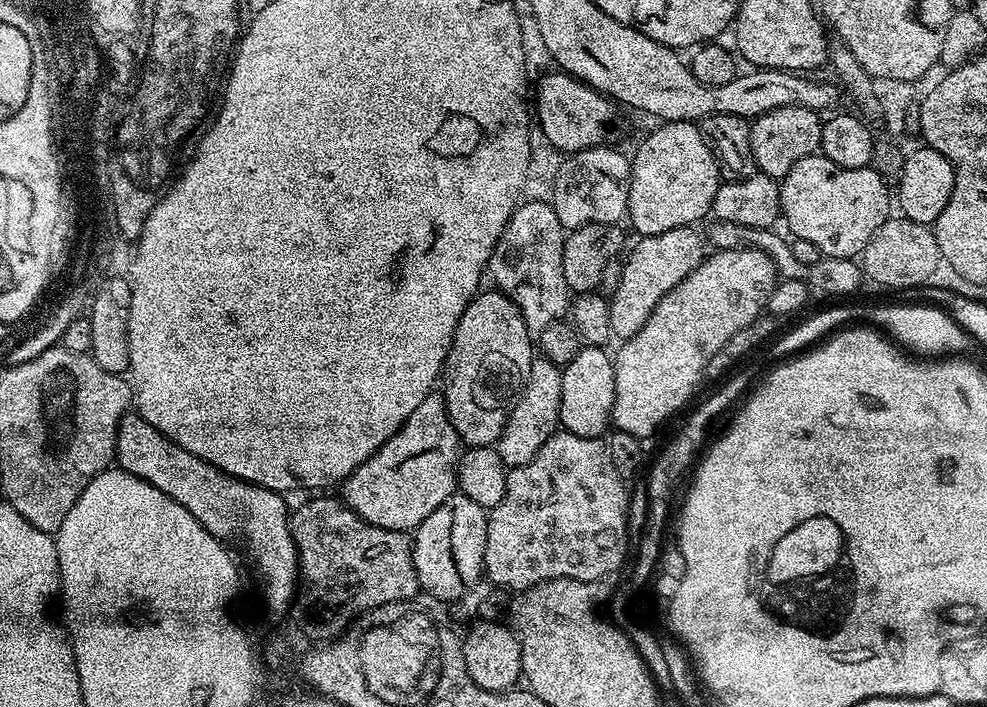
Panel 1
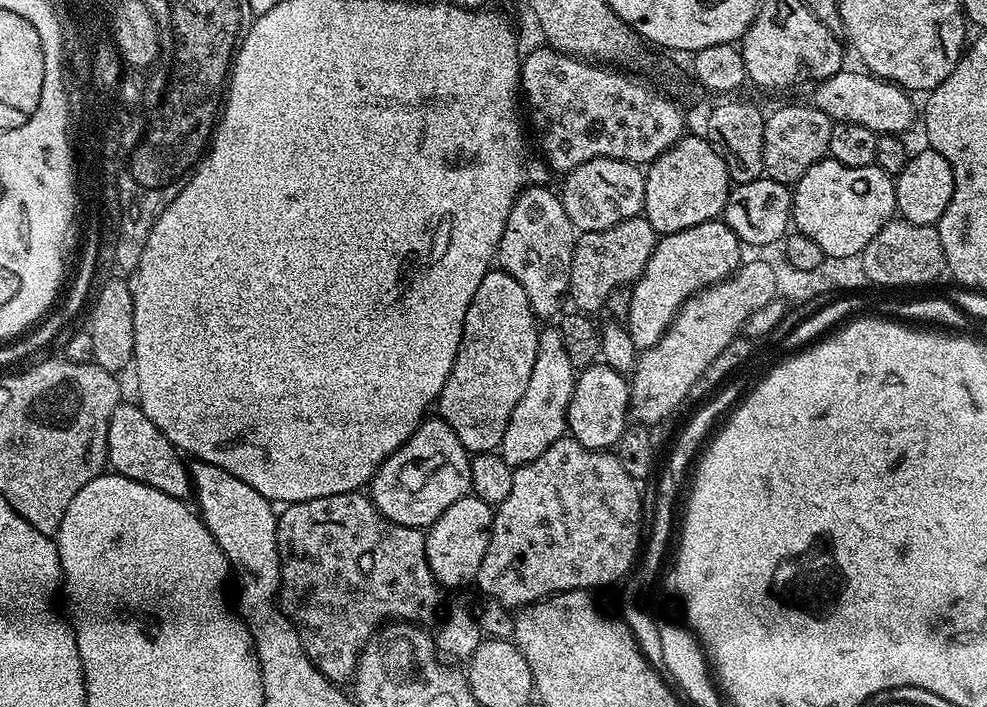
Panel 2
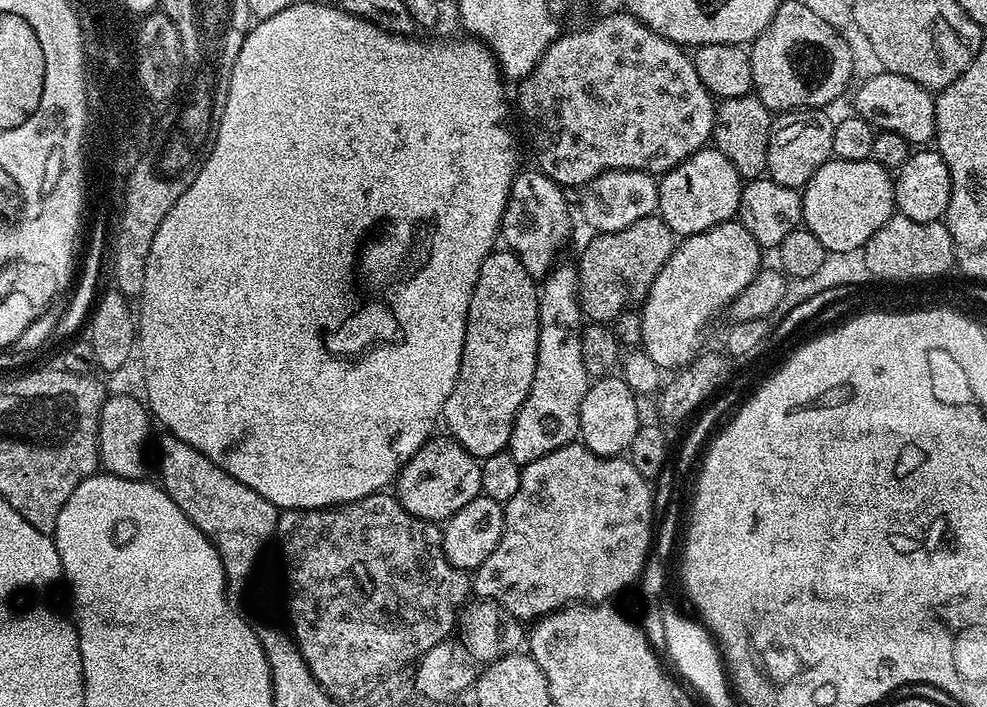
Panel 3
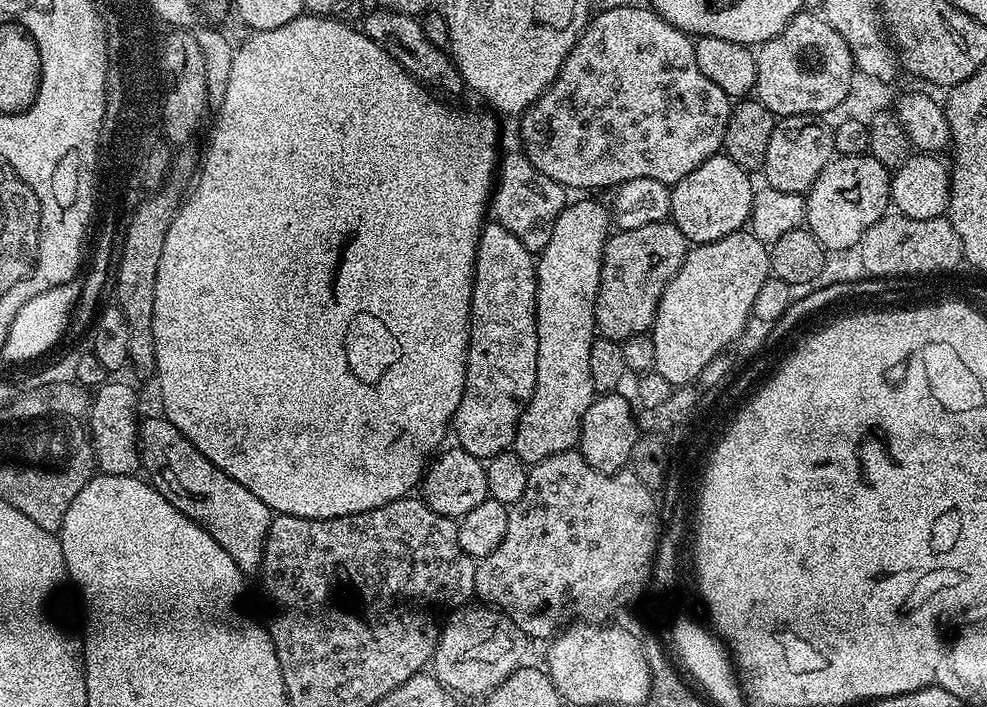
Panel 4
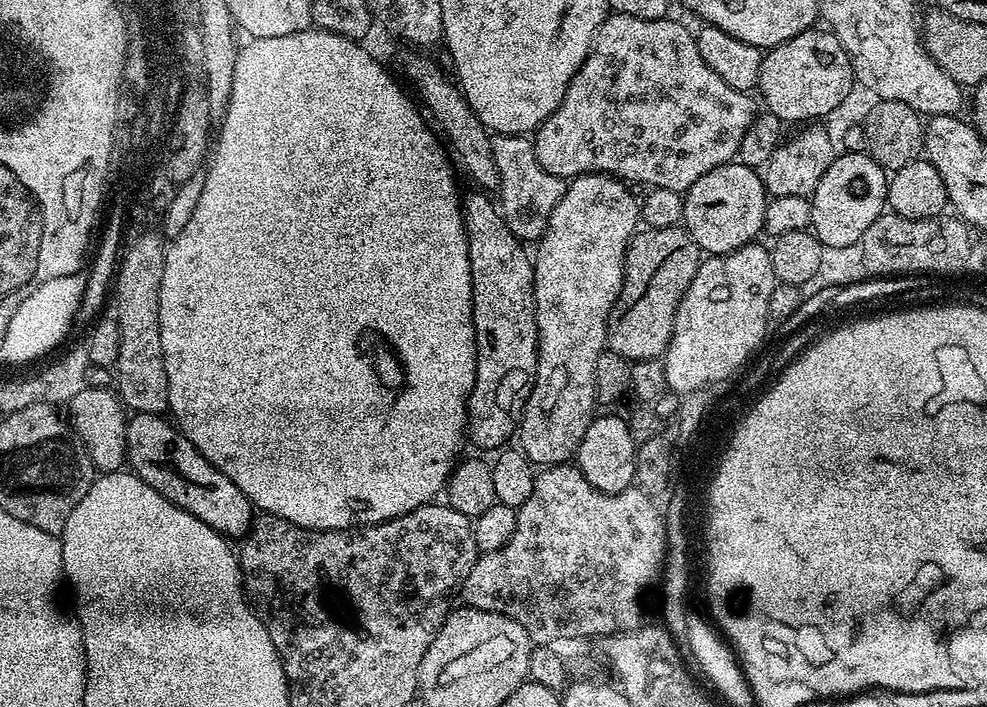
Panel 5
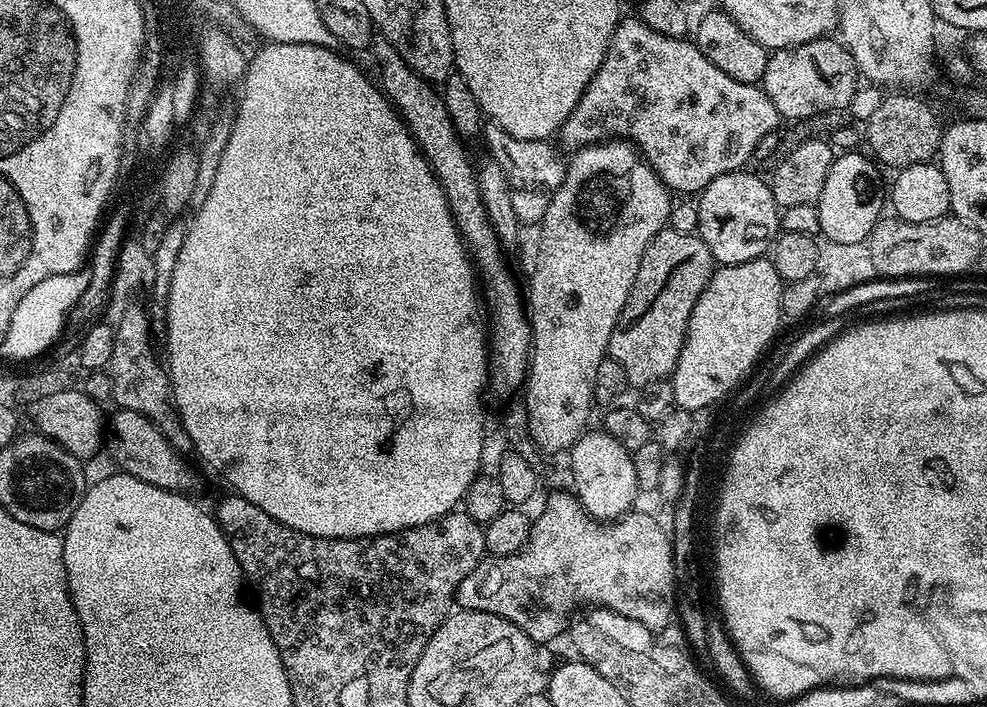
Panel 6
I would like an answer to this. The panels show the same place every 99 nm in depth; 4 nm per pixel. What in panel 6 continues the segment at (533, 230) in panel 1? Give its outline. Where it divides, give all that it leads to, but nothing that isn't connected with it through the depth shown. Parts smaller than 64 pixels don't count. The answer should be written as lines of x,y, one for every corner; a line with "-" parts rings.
491,122
485,123
482,140
488,143
487,155
496,160
498,166
502,166
506,182
510,182
514,198
514,214
518,214
521,225
539,225
550,206
552,193
556,192
564,181
565,157
562,158
556,153
555,143
547,140
514,138
514,134
506,134
502,126

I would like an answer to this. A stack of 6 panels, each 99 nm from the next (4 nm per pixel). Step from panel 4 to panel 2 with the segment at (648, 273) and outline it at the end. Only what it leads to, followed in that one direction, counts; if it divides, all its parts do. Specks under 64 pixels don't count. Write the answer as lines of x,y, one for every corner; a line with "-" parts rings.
642,214
626,222
618,222
618,226
610,226
606,230
579,233
570,262
568,283
568,296
577,304
573,305
584,314
600,312
612,291
636,283
646,262
650,262
657,239
658,234

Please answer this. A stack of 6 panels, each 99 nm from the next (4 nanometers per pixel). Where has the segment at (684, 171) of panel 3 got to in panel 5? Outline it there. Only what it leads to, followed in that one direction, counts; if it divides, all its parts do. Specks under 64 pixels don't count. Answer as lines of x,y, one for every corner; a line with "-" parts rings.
729,162
702,174
694,186
683,193
684,218
683,227
694,238
694,242
700,248
701,253
713,256
726,256
729,252
737,252
742,246
753,243
756,235
764,232
764,219
766,218
766,206
770,199
764,190
764,181
761,173
755,168
747,168
739,162

